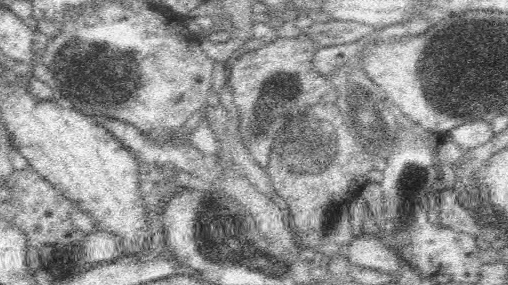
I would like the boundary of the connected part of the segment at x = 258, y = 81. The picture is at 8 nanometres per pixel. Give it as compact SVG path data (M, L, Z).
M303 32L298 38L277 37L273 42L264 43L260 49L247 46L236 55L227 68L225 80L233 92L234 104L240 113L240 132L246 147L256 163L266 168L272 144L281 128L286 124L288 115L298 114L314 103L334 103L337 99L338 91L328 81L328 78L318 73L312 65L314 53L318 46L314 40L310 39Z

